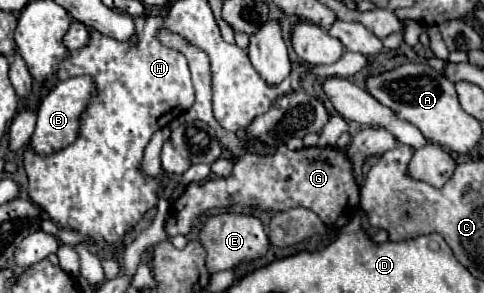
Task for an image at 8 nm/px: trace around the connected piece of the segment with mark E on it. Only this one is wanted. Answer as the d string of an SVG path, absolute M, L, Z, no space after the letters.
M230 213L208 217L200 231L200 243L208 253L206 267L210 273L236 269L240 263L250 263L254 259L260 259L266 255L270 245L260 219L250 215L230 215Z

